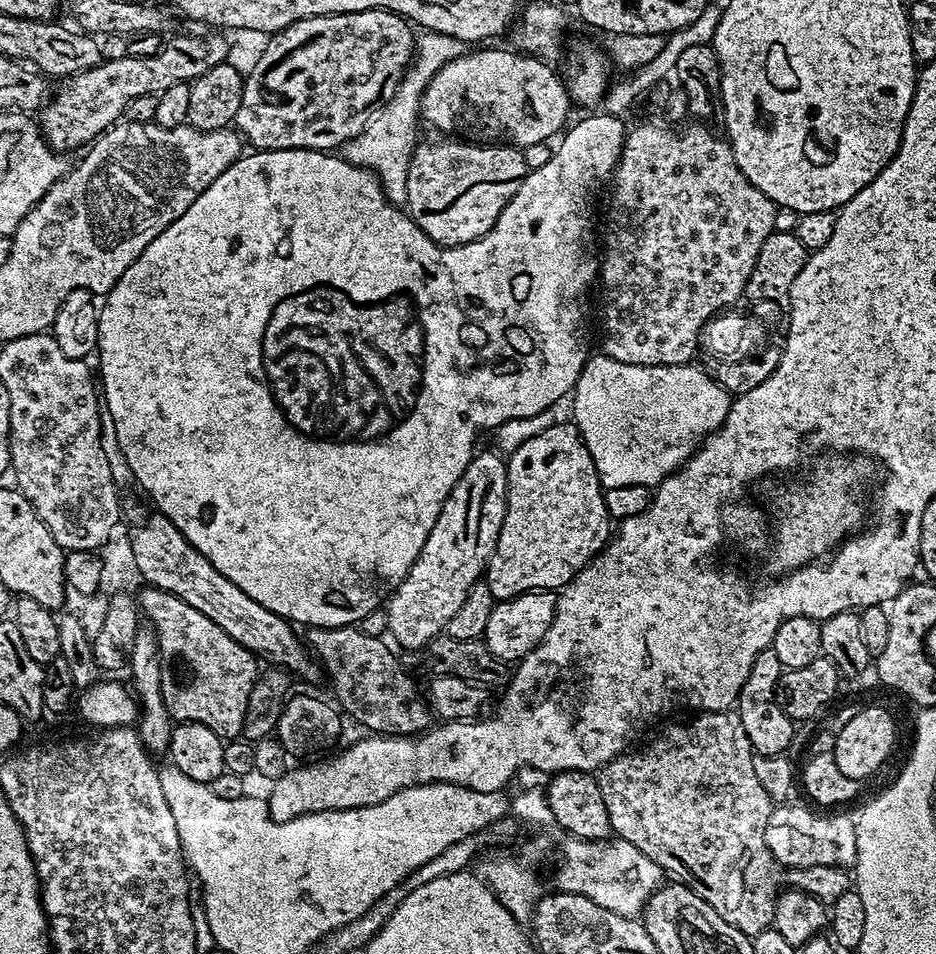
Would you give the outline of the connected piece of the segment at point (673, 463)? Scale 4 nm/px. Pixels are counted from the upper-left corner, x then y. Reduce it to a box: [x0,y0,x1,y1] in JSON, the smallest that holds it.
[572,354,733,488]

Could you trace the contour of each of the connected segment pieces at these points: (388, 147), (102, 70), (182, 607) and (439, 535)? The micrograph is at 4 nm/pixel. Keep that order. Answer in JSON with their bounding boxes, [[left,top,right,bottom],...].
[[338,31,465,206],[40,33,230,154],[138,586,258,742],[386,450,508,648]]

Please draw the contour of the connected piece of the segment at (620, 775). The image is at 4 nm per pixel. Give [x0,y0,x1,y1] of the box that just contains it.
[598,710,854,937]

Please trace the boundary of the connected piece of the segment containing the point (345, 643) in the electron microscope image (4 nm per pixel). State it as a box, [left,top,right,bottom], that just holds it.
[306,627,434,736]

